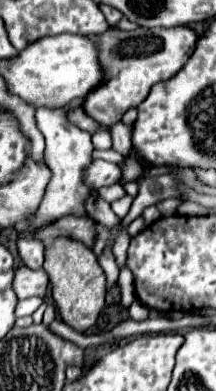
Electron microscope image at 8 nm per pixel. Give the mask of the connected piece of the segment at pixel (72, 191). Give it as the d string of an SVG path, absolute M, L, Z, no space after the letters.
M85 98L75 99L68 105L58 108L58 111L48 111L48 107L40 107L36 111L36 123L38 123L38 129L42 131L44 139L46 139L46 151L44 151L44 157L46 157L46 163L48 167L54 171L48 187L46 187L46 193L42 197L42 203L40 207L36 209L32 221L30 221L30 227L22 233L16 235L16 239L34 239L36 237L36 231L70 215L70 217L86 217L86 209L84 209L84 203L86 199L92 195L90 187L84 183L84 171L86 167L92 163L92 151L94 151L94 145L92 145L92 135L88 131L82 131L78 129L76 125L72 125L67 120L67 113L72 107L80 107L84 103Z

